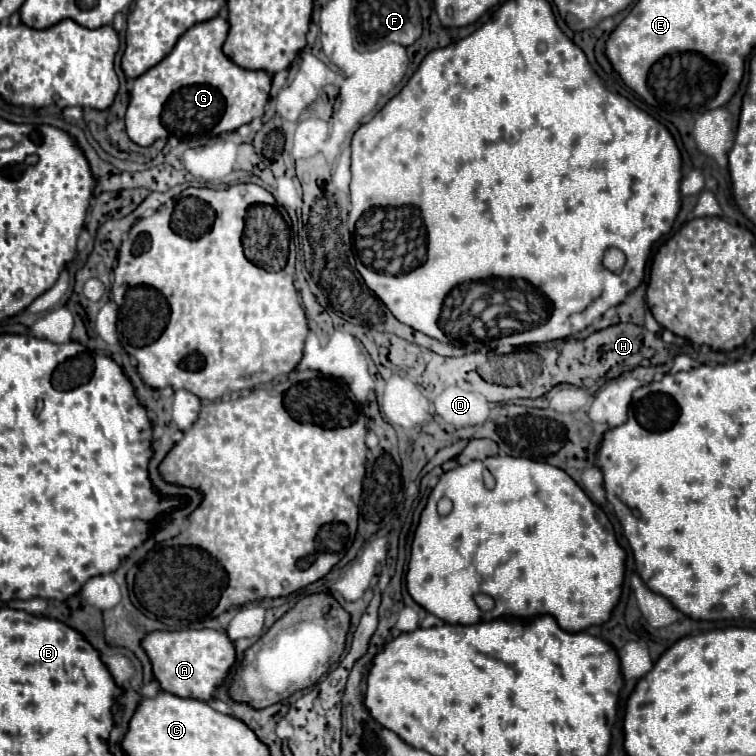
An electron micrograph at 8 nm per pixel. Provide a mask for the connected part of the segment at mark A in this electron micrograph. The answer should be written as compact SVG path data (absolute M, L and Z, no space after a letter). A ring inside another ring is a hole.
M201 628L179 632L151 632L143 640L143 648L151 658L153 674L159 680L161 688L181 698L211 700L235 664L235 644L221 630Z

